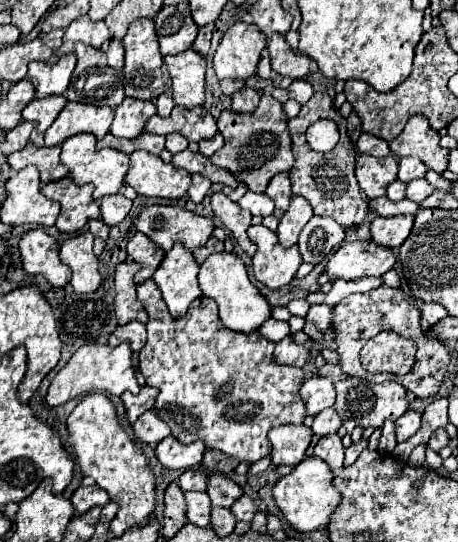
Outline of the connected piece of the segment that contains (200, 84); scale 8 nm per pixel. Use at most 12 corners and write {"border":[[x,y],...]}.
{"border":[[184,50],[164,58],[176,106],[202,106],[206,58]]}

